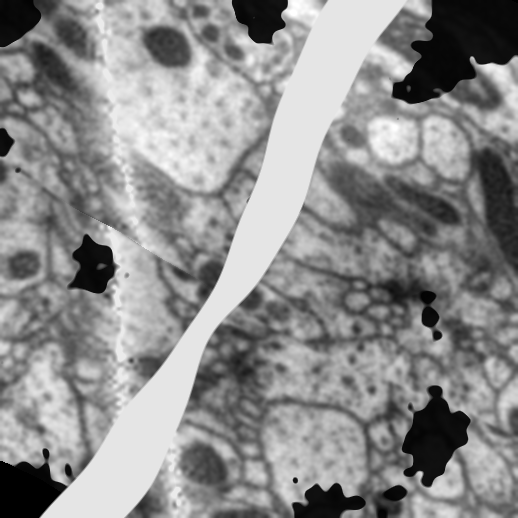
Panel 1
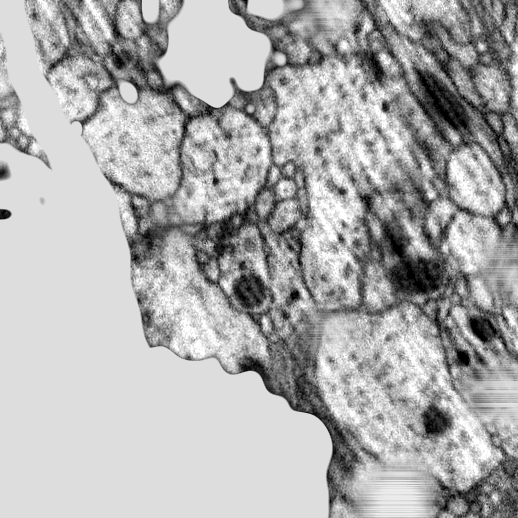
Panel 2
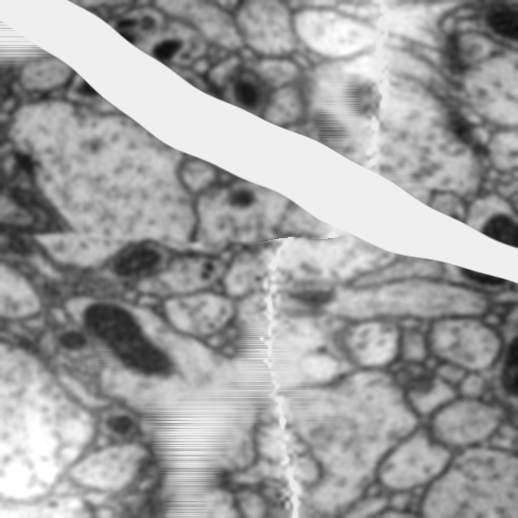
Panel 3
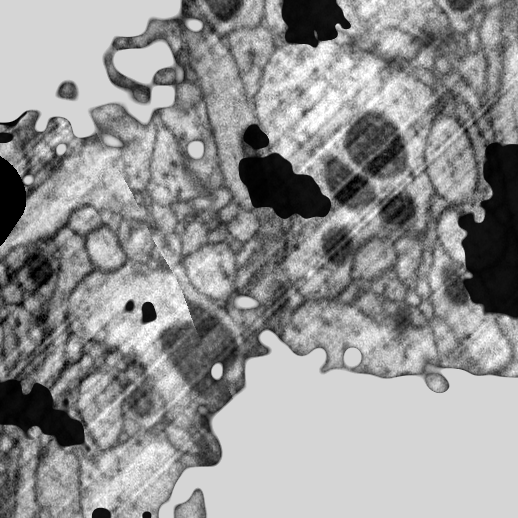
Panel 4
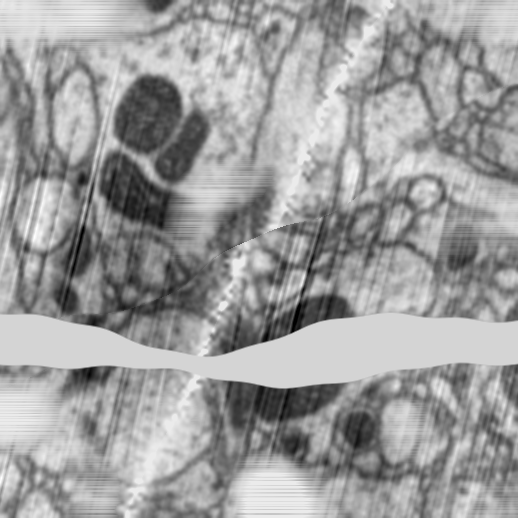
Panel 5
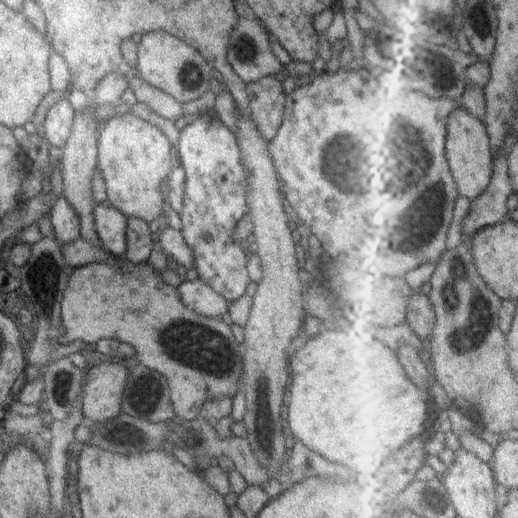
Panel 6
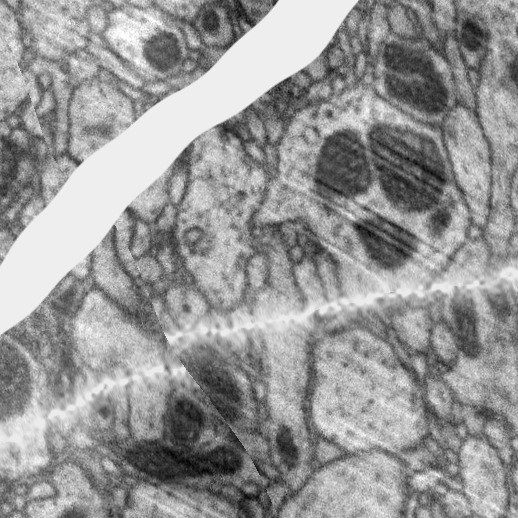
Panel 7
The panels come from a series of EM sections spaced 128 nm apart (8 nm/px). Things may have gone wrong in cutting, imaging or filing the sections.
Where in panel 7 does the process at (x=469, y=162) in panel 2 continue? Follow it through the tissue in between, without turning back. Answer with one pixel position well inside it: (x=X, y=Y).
(x=469, y=152)

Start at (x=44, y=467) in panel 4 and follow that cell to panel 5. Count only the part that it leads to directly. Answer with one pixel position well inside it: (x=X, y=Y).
(x=436, y=501)

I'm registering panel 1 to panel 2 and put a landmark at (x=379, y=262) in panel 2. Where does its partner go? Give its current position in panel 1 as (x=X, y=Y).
(x=335, y=192)

